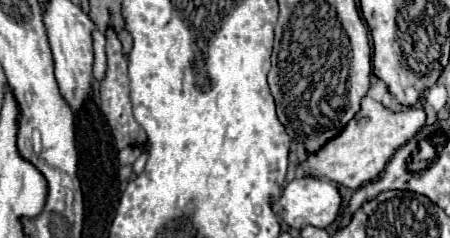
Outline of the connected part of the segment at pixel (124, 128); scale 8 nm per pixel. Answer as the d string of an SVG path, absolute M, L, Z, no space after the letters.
M112 30L106 32L106 54L108 54L108 70L106 78L100 82L100 100L102 100L102 112L112 128L112 136L116 140L116 148L126 146L142 146L146 142L146 132L140 128L140 124L132 116L132 102L128 92L128 74L126 74L126 58L120 52L120 40Z

